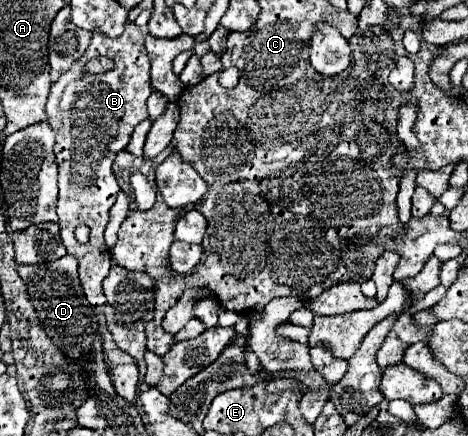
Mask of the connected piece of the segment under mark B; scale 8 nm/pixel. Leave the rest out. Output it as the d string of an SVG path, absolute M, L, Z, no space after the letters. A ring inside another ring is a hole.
M131 20L125 22L125 32L117 38L109 38L109 36L101 36L101 32L93 32L93 38L91 38L91 44L89 44L85 56L81 56L73 64L73 68L69 72L65 72L51 86L49 100L45 106L47 108L47 122L51 124L51 128L57 134L57 142L55 142L55 156L57 156L57 166L59 166L57 216L59 216L61 240L63 240L63 246L67 248L67 254L71 254L79 260L79 280L81 280L83 292L85 292L91 306L105 304L105 294L103 294L101 282L105 280L105 276L109 274L109 268L111 268L111 254L103 242L103 232L105 232L105 226L109 220L109 210L115 204L115 198L119 194L119 184L117 184L117 178L113 174L111 164L113 164L115 154L119 150L125 150L125 146L129 144L133 128L143 118L149 118L147 98L151 96L153 88L151 88L151 80L149 80L149 58L147 58L145 46L143 46L145 36L147 36L147 28L137 26ZM99 56L107 56L113 62L113 68L107 72L99 72L99 74L85 72L87 62L93 58L99 58ZM79 224L85 224L89 228L89 242L87 244L79 244L75 238L75 228Z

